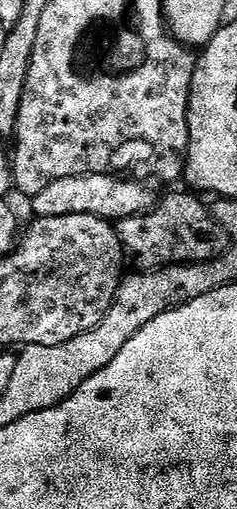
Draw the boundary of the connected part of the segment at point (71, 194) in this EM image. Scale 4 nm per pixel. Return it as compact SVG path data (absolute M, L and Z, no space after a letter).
M82 174L81 176L65 176L65 180L53 180L49 188L41 188L37 196L30 199L29 205L40 218L49 216L73 216L88 214L108 220L118 220L145 214L156 205L157 194L139 182L130 182L130 177L114 174Z

